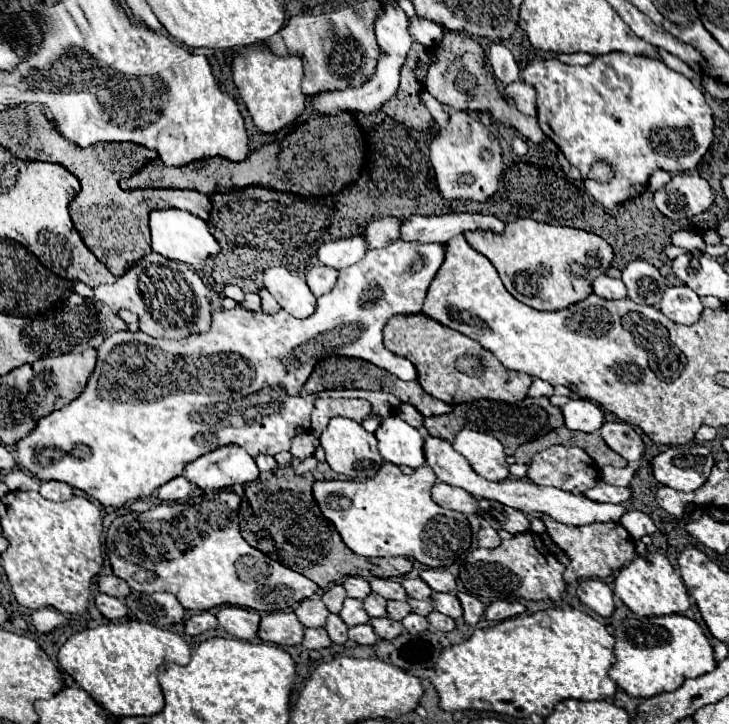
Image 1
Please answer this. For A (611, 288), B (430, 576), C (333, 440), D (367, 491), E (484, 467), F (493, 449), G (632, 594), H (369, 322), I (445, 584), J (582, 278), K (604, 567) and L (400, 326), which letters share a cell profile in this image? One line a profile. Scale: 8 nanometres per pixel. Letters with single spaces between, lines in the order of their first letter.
A
B I
C
D
E F
G
H
J
K
L

